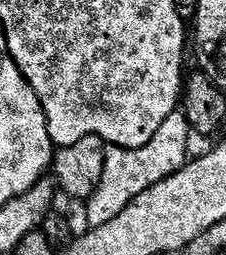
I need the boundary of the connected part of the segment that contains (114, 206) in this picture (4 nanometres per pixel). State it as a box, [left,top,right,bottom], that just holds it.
[86,109,193,228]

